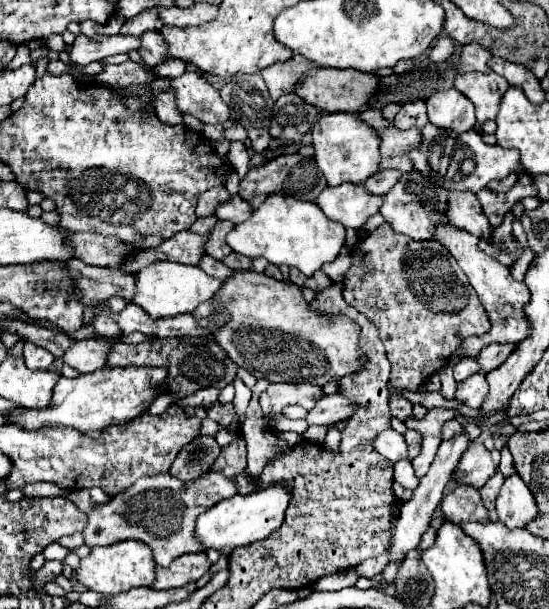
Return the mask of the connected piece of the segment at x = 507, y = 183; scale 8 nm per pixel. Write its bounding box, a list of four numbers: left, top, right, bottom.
[489,174,517,192]

